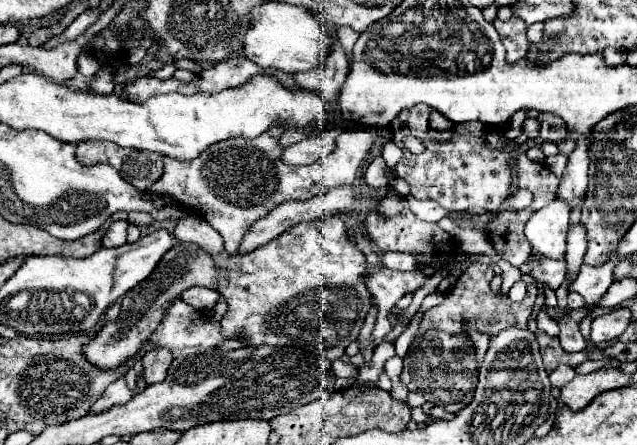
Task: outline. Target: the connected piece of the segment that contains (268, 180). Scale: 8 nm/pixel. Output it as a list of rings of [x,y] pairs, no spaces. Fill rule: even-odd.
[[[273,126],[259,138],[247,142],[243,138],[219,142],[191,162],[179,162],[165,156],[165,172],[149,190],[171,196],[179,200],[185,210],[191,210],[191,214],[205,218],[223,236],[225,250],[235,254],[251,224],[267,216],[281,202],[309,200],[335,186],[351,186],[357,168],[377,140],[377,134],[369,130],[345,130],[337,136],[335,148],[327,158],[321,158],[311,166],[287,166],[281,162],[281,132],[283,126]]]

